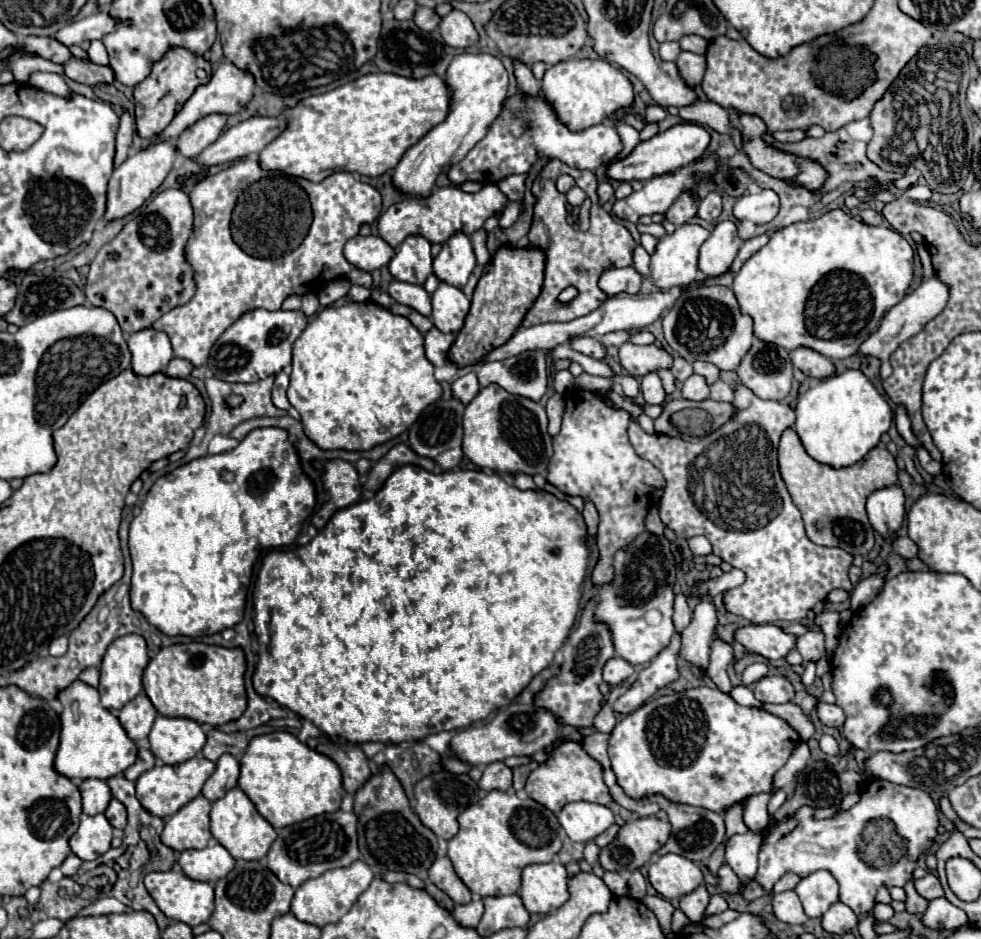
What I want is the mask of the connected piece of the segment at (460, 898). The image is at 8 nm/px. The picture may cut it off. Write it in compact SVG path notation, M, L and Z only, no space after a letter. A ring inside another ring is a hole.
M439 857L431 869L429 869L429 879L435 887L445 891L455 903L465 905L471 901L471 891L463 885L463 881L457 877L451 861L447 857Z

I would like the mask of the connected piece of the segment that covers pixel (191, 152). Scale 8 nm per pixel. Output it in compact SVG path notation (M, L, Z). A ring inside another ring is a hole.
M207 115L199 119L195 125L187 127L175 141L177 151L183 157L197 157L205 147L209 147L209 143L213 143L221 135L225 121L225 115Z

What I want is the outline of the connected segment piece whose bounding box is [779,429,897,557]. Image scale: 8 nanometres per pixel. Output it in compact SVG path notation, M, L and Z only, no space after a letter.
M787 429L781 435L779 443L779 469L793 497L793 503L803 515L807 537L813 543L839 547L851 555L861 555L861 557L867 557L871 553L875 545L875 533L867 519L865 499L873 491L897 483L897 463L885 447L881 445L873 447L861 463L843 469L831 469L811 459L803 449L797 433L793 429Z

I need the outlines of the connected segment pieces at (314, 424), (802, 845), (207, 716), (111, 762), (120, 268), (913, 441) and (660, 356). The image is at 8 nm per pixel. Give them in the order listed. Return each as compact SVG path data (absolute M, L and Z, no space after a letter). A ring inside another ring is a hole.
M371 301L365 303L345 303L341 307L327 307L323 309L299 335L299 339L293 343L293 371L291 371L291 385L287 391L289 403L299 411L301 423L305 429L305 435L321 449L349 449L349 451L367 451L375 445L383 445L395 437L399 437L411 423L415 423L417 415L431 403L435 403L441 397L441 385L433 377L433 365L425 357L423 349L423 335L409 323L409 319L401 315L393 315L389 309L383 309Z
M883 781L879 789L871 789L871 787L863 789L861 801L837 819L815 821L811 815L813 815L811 807L801 807L793 817L777 823L771 831L763 835L755 881L761 883L765 889L771 889L773 883L787 871L793 871L799 877L807 877L817 869L827 869L839 881L841 901L849 905L855 915L867 915L873 909L873 899L881 885L889 889L903 887L911 879L917 859L927 851L927 843L935 839L939 827L939 807L929 793L917 791L913 787L901 787L895 783L883 783Z
M177 643L159 649L143 673L143 689L159 715L187 717L213 727L235 721L247 707L243 685L245 655L241 649L227 649L205 643Z
M83 681L71 683L57 695L63 705L61 715L61 741L55 755L55 771L69 779L109 779L121 775L137 759L137 745L127 737L119 719L101 707L99 691ZM77 701L77 709L71 709L71 703Z
M179 189L161 191L143 207L137 219L131 219L111 243L101 247L87 275L85 285L87 301L95 307L111 311L125 333L151 329L161 315L169 313L173 307L187 305L189 299L193 299L195 295L193 267L185 255L185 243L189 243L191 233L193 233L193 205L189 203L189 197Z
M897 405L895 412L895 423L898 432L904 438L907 444L917 450L921 444L911 429L911 420L908 416L907 410L903 405Z
M623 343L619 347L619 359L631 377L643 377L647 373L671 369L673 365L673 355L669 355L663 347L655 345Z

